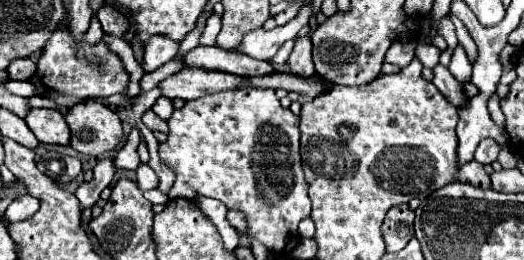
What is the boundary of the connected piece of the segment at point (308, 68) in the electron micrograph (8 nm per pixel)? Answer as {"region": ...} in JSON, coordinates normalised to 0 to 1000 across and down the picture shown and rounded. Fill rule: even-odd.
{"region":[[[592,142],[565,150],[561,196],[550,227],[550,258],[569,296],[592,296],[603,281],[599,242],[595,242],[595,158],[592,158]]]}

